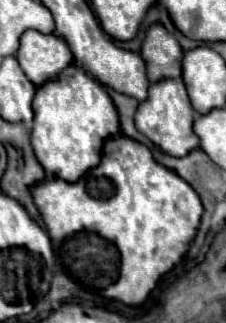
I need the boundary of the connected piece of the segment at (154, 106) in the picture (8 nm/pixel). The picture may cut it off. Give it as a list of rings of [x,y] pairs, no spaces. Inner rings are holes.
[[[163,79],[159,83],[153,83],[149,87],[149,97],[139,103],[135,115],[137,129],[173,157],[185,157],[189,151],[199,147],[199,139],[193,131],[193,119],[195,111],[189,103],[183,79]]]

